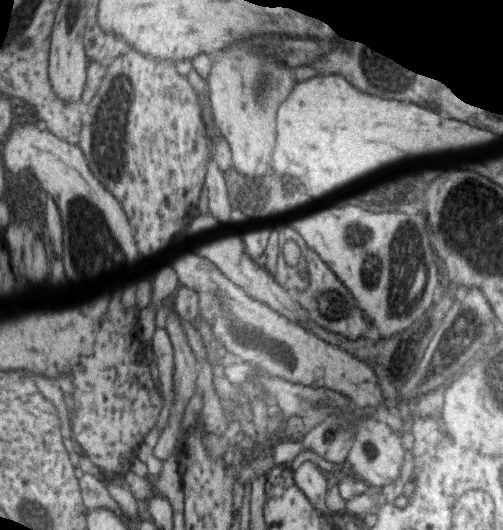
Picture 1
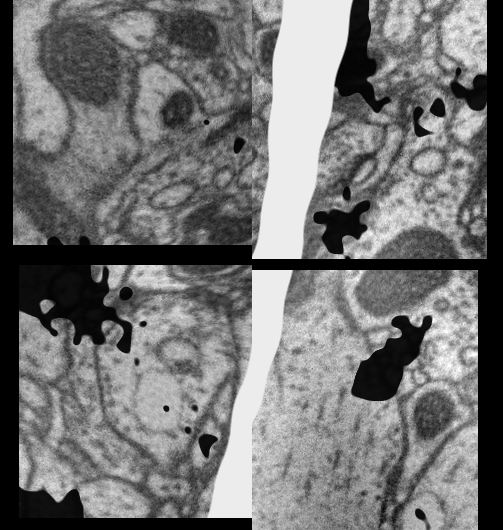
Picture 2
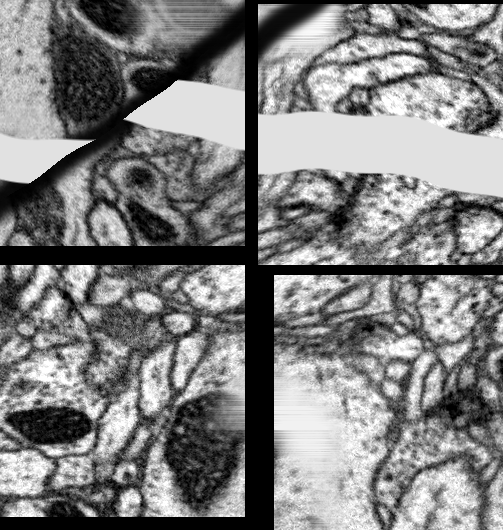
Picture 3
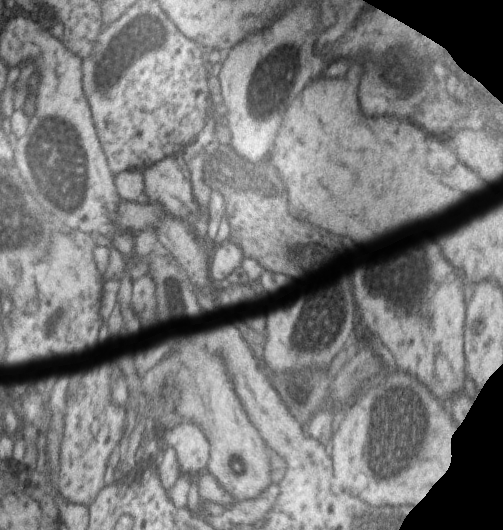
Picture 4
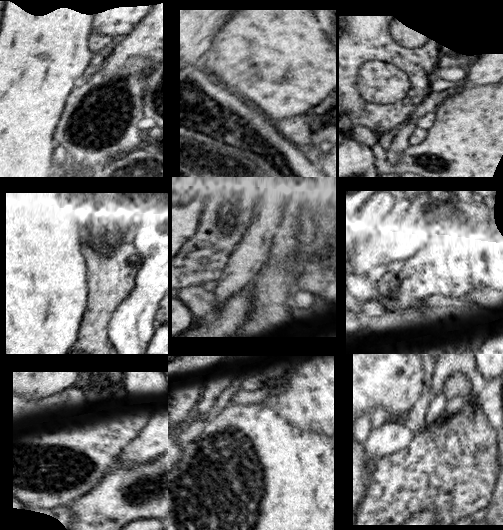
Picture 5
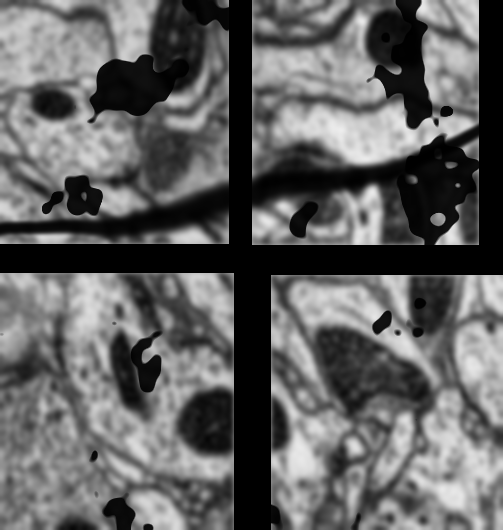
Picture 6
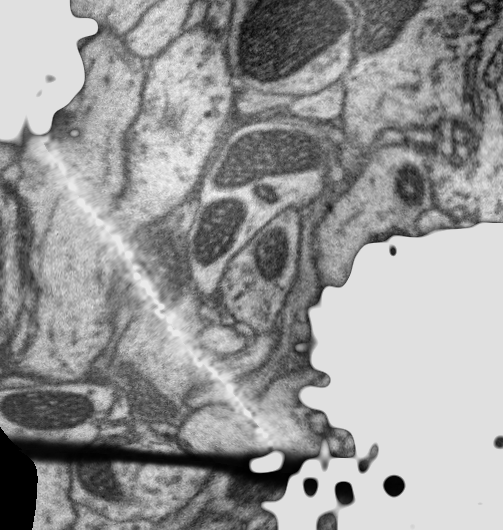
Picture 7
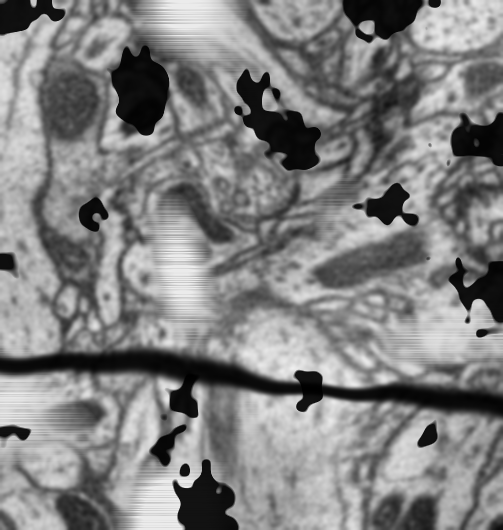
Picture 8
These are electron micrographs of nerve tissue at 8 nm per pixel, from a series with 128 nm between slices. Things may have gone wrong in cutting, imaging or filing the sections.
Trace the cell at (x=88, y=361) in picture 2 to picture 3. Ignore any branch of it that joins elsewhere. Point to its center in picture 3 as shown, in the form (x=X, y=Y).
(x=51, y=404)

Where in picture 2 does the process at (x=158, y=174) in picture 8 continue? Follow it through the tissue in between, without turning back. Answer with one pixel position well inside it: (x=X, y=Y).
(x=328, y=161)

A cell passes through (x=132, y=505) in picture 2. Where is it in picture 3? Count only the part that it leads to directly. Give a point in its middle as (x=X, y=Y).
(x=26, y=473)

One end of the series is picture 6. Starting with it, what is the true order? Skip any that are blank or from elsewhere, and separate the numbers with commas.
6, 7, 4, 1, 5, 3, 8, 2

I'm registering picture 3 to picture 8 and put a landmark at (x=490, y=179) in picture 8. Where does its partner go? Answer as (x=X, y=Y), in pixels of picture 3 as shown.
(x=495, y=203)

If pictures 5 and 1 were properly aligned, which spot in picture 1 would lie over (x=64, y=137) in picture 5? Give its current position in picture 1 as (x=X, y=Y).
(x=466, y=179)

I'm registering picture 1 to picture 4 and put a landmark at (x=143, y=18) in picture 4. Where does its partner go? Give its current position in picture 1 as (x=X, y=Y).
(x=115, y=79)

